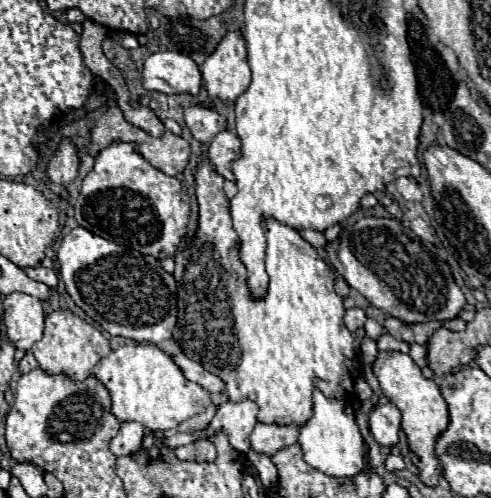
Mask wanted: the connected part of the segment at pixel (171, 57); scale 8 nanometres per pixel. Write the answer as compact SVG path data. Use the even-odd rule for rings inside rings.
M158 51L150 55L142 71L144 87L160 93L198 93L202 77L198 65L182 53Z

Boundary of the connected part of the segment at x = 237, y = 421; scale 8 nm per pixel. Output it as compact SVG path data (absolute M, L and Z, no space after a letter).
M226 401L218 407L210 421L210 429L224 429L230 437L230 445L240 453L246 453L250 449L250 433L258 421L256 413L258 405L254 401Z

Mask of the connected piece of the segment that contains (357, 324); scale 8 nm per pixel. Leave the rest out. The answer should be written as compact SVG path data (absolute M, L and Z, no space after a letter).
M358 307L348 309L348 311L346 311L346 317L344 317L344 323L346 323L346 327L348 327L350 331L356 331L356 329L364 327L364 323L366 323L366 313L364 313L362 309L358 309Z

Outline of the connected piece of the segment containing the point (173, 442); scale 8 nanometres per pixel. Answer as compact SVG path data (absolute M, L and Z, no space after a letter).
M196 431L194 433L172 433L172 435L164 437L164 445L180 447L180 445L186 445L186 443L190 443L194 439L196 439Z

